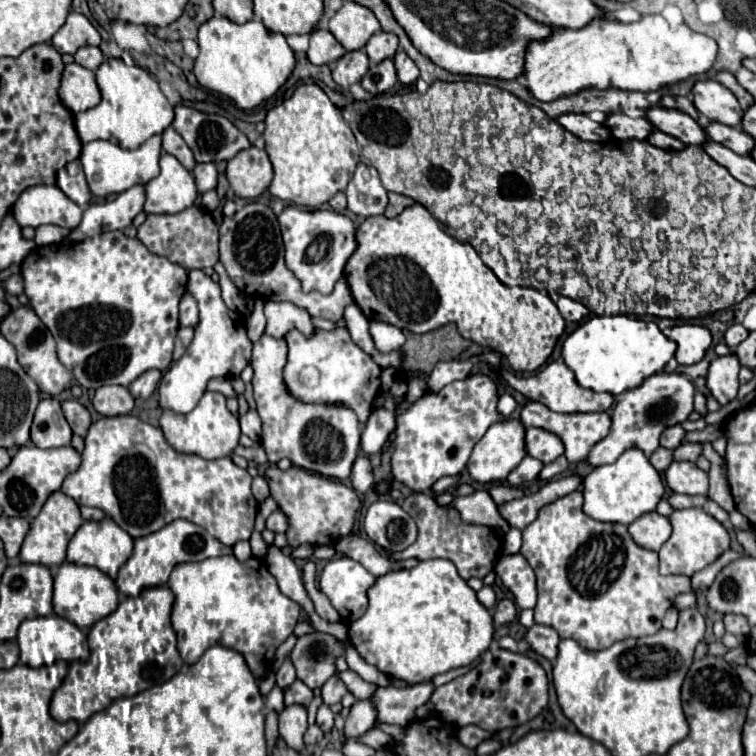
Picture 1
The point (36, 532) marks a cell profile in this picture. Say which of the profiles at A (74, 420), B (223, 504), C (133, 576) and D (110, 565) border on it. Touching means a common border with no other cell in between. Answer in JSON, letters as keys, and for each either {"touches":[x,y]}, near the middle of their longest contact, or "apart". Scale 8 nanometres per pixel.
{"A":"apart","B":{"touches":[70,497]},"C":"apart","D":{"touches":[70,539]}}

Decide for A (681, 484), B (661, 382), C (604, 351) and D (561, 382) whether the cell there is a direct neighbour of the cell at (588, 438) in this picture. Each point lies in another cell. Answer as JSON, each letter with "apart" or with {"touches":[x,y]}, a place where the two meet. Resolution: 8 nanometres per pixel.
{"A":"apart","B":{"touches":[604,437]},"C":"apart","D":{"touches":[566,412]}}

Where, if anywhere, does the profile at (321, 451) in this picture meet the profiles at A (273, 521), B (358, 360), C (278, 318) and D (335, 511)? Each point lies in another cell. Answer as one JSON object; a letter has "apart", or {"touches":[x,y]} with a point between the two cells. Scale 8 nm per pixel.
{"A":"apart","B":{"touches":[312,402]},"C":{"touches":[273,336]},"D":{"touches":[317,473]}}

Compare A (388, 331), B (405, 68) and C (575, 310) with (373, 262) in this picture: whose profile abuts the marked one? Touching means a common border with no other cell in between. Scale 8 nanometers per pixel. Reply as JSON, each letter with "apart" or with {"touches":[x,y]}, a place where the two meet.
{"A":{"touches":[388,323]},"B":"apart","C":{"touches":[560,313]}}

